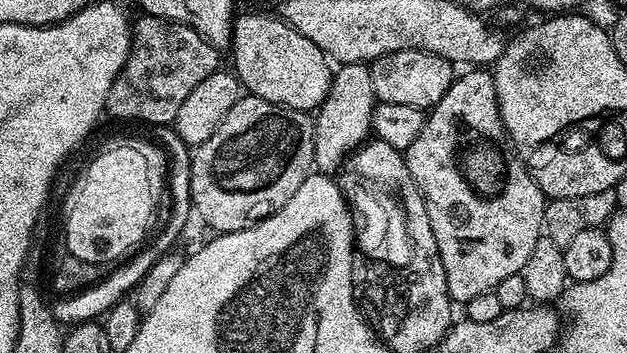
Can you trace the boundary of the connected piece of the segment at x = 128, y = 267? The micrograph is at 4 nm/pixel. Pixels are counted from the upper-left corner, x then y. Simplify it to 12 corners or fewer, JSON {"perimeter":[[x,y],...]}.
{"perimeter":[[158,129],[171,155],[171,217],[108,276],[54,301],[63,326],[102,317],[130,293],[192,219],[192,149]]}

